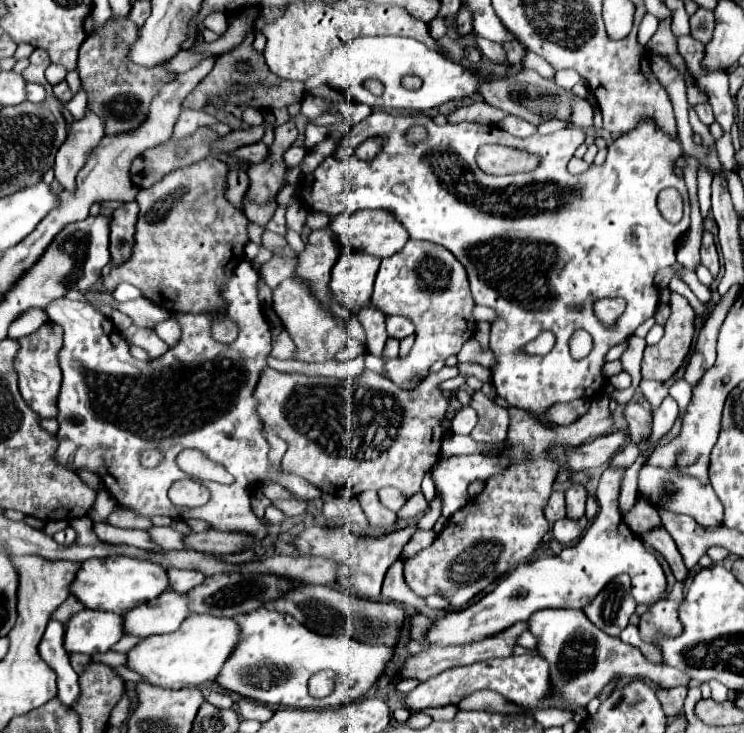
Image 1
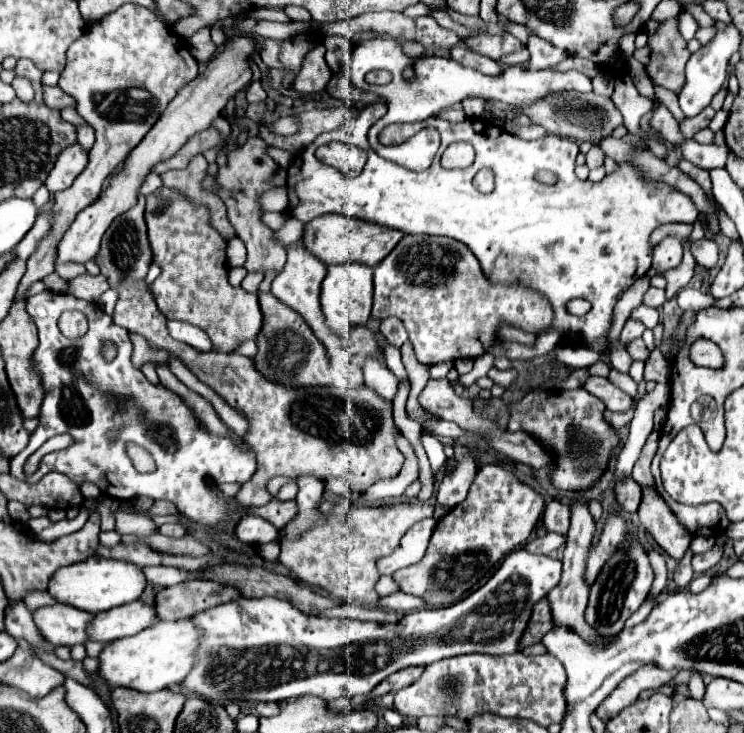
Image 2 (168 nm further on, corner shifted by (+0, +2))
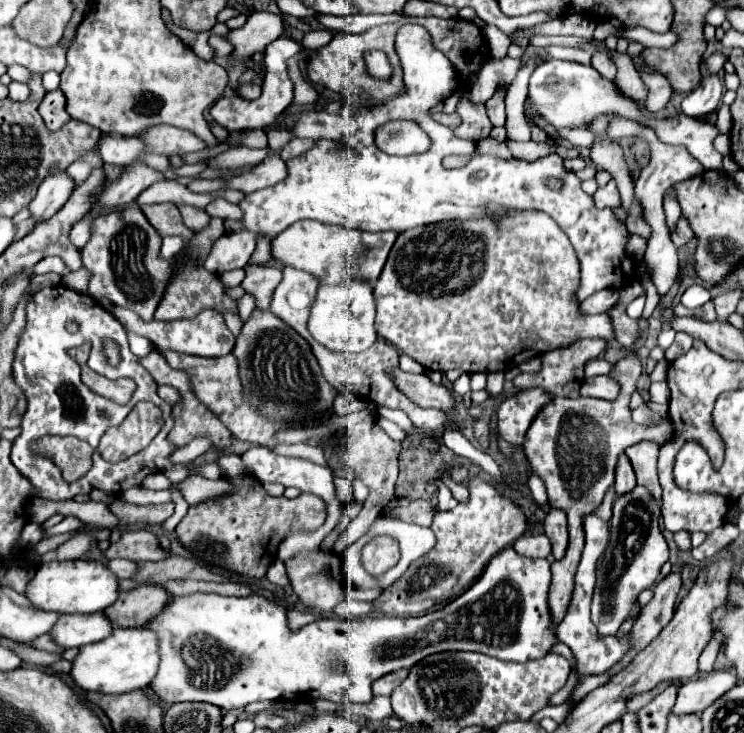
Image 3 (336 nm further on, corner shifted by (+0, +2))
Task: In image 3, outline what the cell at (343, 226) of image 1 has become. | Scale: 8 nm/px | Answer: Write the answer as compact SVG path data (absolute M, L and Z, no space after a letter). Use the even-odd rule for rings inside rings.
M302 220L280 232L272 240L270 252L278 264L292 266L316 276L320 286L342 284L346 280L376 284L396 236L398 236L396 232L380 232L376 236L370 236L374 240L364 244L362 232L358 230L350 230L346 226L336 226L336 224L322 224L316 220Z

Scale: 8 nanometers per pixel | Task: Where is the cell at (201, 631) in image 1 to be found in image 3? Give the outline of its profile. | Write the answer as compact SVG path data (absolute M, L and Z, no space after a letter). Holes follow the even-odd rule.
M114 628L114 632L100 642L78 648L72 662L70 676L74 684L86 692L124 694L144 690L158 670L158 638L146 628Z

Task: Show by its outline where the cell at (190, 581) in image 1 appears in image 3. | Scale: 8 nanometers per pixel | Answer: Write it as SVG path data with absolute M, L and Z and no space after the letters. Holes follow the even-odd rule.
M110 560L106 564L106 568L110 568L110 572L114 572L118 578L130 578L136 572L136 564L130 560Z

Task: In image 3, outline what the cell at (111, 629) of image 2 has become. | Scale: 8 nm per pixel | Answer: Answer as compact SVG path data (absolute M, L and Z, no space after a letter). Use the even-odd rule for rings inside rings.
M64 614L50 630L50 638L60 648L78 648L98 642L112 632L112 622L102 614Z

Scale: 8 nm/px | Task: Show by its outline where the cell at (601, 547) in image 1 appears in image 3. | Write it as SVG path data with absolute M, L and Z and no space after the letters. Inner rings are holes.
M504 548L490 560L486 572L466 590L462 596L446 604L444 608L418 616L418 618L390 618L390 616L366 616L358 620L344 618L320 618L302 626L298 632L290 632L286 626L286 608L278 608L274 602L262 596L220 596L206 592L192 592L178 596L166 612L158 614L158 620L150 620L144 628L158 634L160 666L150 682L152 692L168 704L174 702L210 702L222 710L244 708L256 700L282 700L282 702L312 702L326 698L338 704L368 704L372 700L370 684L394 670L412 668L422 658L446 652L468 650L480 652L504 662L528 662L544 658L560 642L556 636L556 624L548 610L550 588L550 562L540 558L526 558L516 550ZM336 654L342 654L348 664L342 670L330 672L330 662Z

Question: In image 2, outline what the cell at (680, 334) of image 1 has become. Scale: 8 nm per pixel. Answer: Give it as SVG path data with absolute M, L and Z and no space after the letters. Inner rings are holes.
M642 338L634 340L634 342L628 346L628 352L630 352L632 360L642 360L642 362L646 362L646 360L650 358L650 350L648 350L646 344L642 342Z

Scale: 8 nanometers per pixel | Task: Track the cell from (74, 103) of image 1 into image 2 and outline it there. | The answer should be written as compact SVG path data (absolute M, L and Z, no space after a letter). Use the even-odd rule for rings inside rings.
M82 124L82 126L76 126L78 130L78 142L84 146L84 148L92 148L94 144L94 130L90 128L90 124Z

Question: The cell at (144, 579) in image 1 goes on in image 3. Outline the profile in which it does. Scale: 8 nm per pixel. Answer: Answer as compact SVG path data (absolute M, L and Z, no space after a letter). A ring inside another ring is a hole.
M54 560L40 564L30 584L26 584L26 598L44 612L58 614L92 614L102 612L118 598L118 578L100 562L90 560Z

